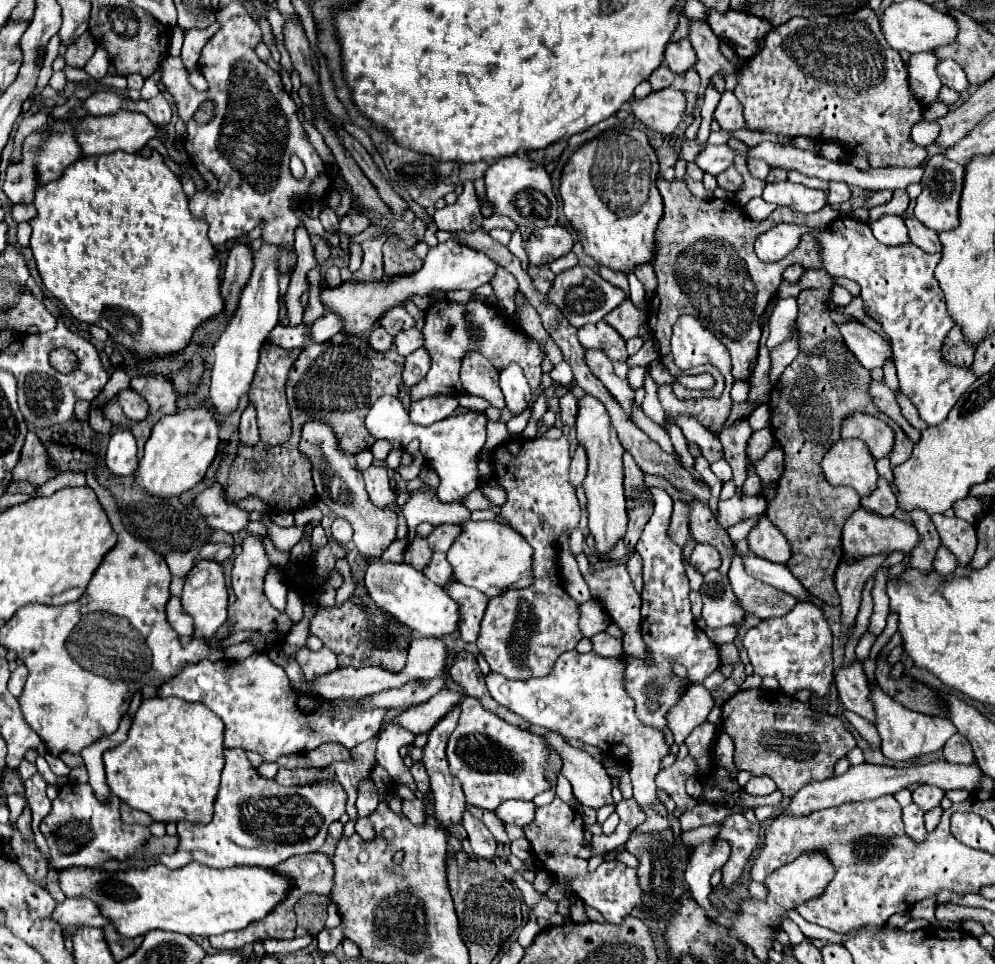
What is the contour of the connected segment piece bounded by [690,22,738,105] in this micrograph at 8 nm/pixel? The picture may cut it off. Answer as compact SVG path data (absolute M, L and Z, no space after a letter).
M690 22L690 42L692 42L692 46L694 46L696 54L698 54L698 62L696 62L694 68L700 74L701 85L698 94L701 96L699 105L702 105L710 78L714 78L714 76L728 78L730 74L738 72L738 68L736 68L736 64L726 60L726 56L722 56L720 40L714 36L714 32L710 30L708 24Z

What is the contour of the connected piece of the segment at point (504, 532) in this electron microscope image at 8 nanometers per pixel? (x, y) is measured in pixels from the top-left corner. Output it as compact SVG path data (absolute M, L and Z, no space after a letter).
M464 522L464 530L448 550L448 562L458 582L472 586L486 596L500 596L510 588L528 588L532 584L532 546L522 534L504 522Z

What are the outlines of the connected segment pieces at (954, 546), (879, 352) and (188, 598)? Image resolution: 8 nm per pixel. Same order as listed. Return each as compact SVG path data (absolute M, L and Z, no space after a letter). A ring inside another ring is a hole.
M934 514L932 522L940 534L942 546L956 556L958 566L968 566L970 556L974 556L974 548L976 548L975 525L968 524L955 516L946 517L942 514Z
M846 322L838 324L838 330L848 346L848 350L858 358L858 362L872 370L872 368L882 368L890 358L892 350L886 338L880 334L872 332L866 328L862 322Z
M202 560L186 576L182 606L194 618L194 638L208 640L228 618L228 590L218 562ZM196 574L206 574L200 586L192 586Z

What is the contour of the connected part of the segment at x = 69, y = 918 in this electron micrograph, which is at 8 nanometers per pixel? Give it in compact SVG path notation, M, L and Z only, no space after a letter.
M64 900L54 910L54 920L62 928L78 928L78 926L100 926L108 924L106 918L98 912L98 906L92 900Z

